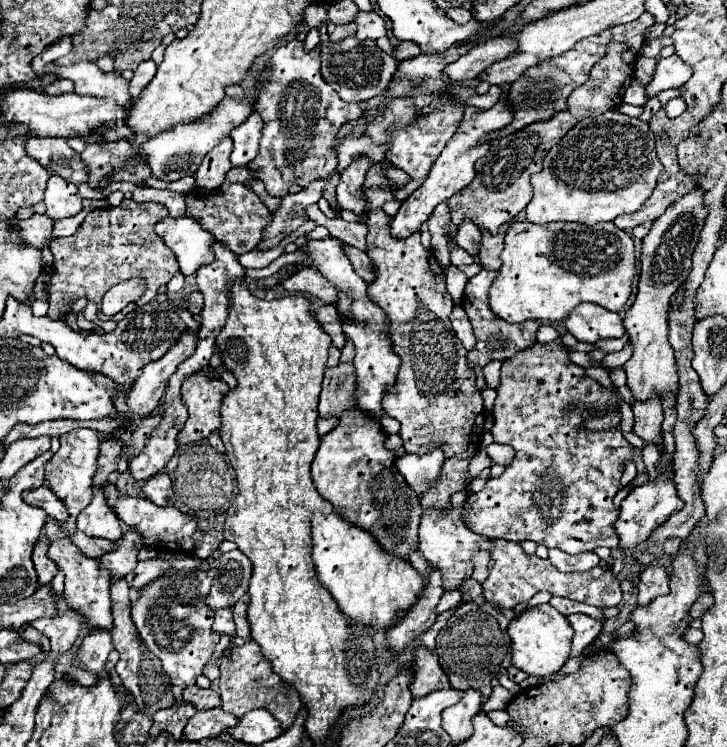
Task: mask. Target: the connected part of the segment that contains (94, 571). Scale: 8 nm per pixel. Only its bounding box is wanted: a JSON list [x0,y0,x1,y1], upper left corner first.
[48,537,112,631]

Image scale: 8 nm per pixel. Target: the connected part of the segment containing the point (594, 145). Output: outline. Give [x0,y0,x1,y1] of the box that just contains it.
[526,111,660,225]

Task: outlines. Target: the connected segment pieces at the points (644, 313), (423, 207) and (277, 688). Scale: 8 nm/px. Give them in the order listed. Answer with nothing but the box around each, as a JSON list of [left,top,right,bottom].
[[622,187,708,401],[390,85,512,239],[218,641,302,731]]

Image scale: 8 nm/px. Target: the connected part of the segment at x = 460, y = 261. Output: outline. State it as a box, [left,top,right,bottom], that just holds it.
[450,245,474,265]

